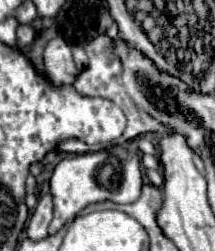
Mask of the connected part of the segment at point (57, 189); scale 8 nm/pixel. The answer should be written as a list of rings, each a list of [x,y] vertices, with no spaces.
[[[116,145],[112,149],[72,155],[62,159],[52,173],[50,179],[50,195],[54,201],[54,219],[50,223],[48,233],[56,233],[66,221],[74,219],[78,211],[86,205],[100,203],[100,201],[114,201],[114,203],[134,203],[140,197],[140,189],[144,185],[140,157],[136,153],[126,151],[124,147]]]

